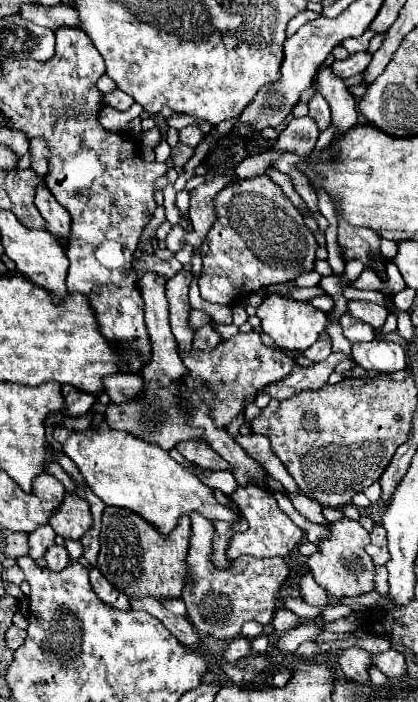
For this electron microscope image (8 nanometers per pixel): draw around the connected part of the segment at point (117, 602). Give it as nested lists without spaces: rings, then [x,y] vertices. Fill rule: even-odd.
[[[91,569],[89,573],[91,573],[93,591],[97,593],[97,597],[99,597],[105,605],[109,605],[109,607],[113,607],[113,609],[121,609],[121,611],[129,611],[129,609],[131,609],[129,597],[121,595],[115,587],[111,587],[111,583],[107,583],[107,579],[101,575],[101,571]]]

